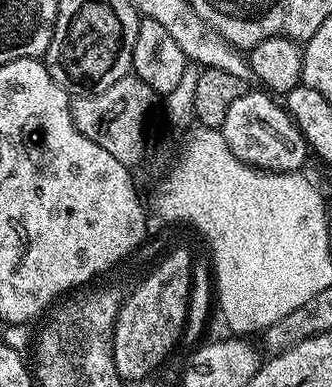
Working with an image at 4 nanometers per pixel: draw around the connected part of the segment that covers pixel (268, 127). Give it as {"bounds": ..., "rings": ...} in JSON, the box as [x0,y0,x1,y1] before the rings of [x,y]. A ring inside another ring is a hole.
{"bounds":[221,91,308,173],"rings":[[[247,91],[232,102],[232,107],[228,107],[228,115],[224,115],[221,128],[228,147],[232,147],[236,159],[248,163],[254,169],[264,169],[268,173],[299,172],[308,156],[304,135],[285,108],[279,102],[278,105],[274,102],[277,100],[269,92],[257,92]]]}

